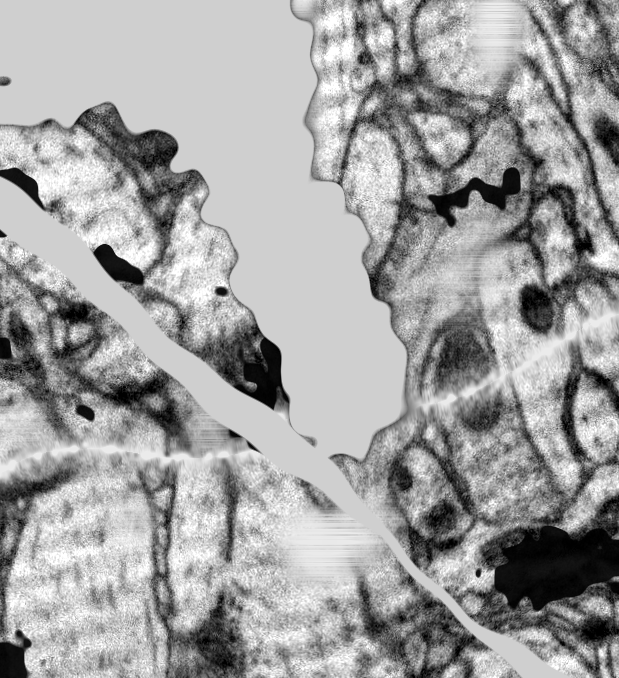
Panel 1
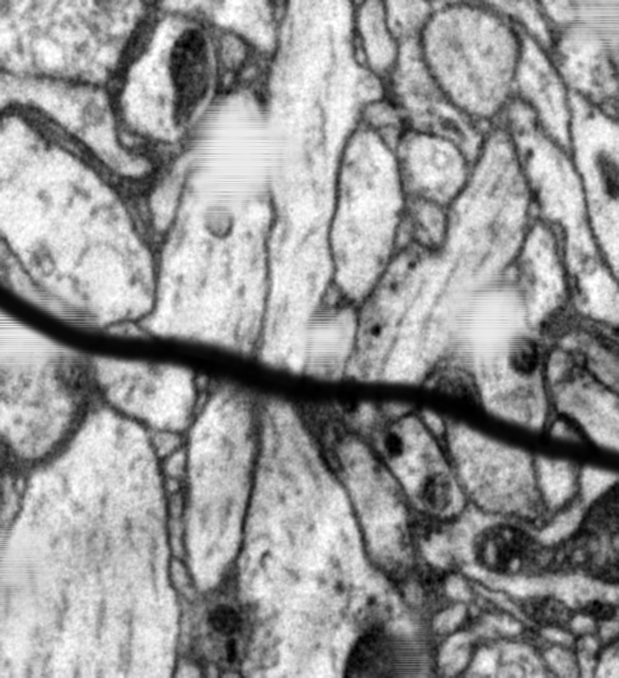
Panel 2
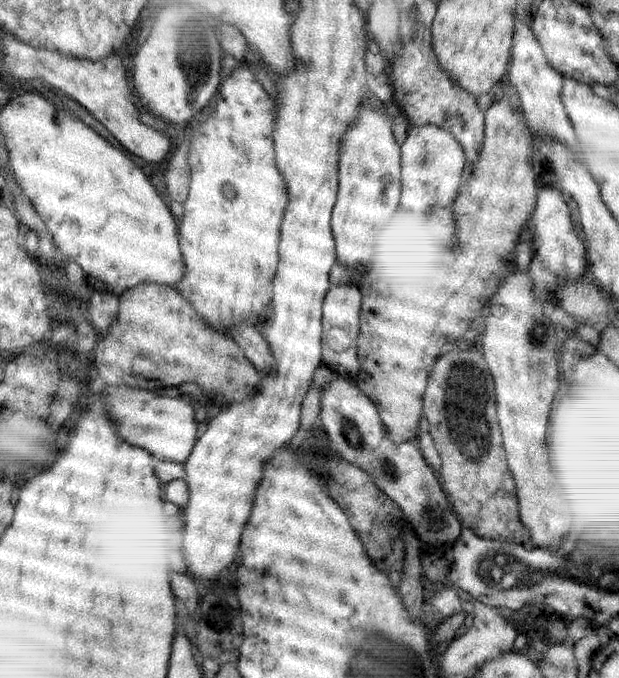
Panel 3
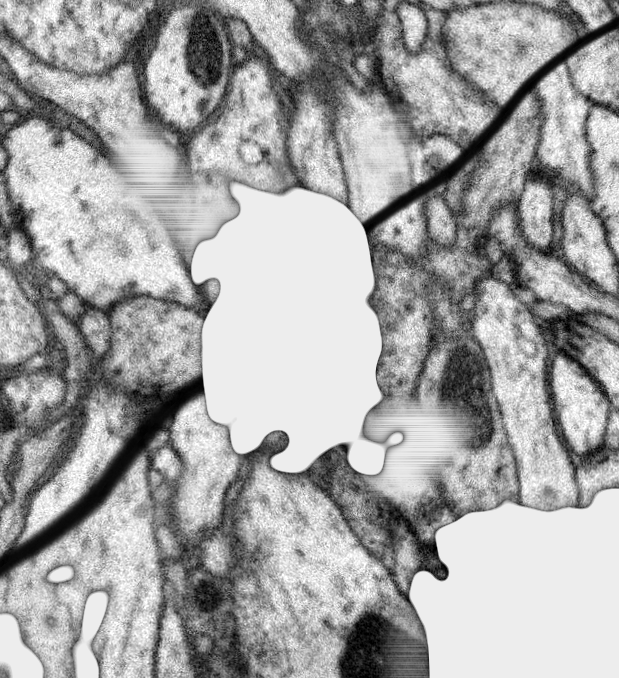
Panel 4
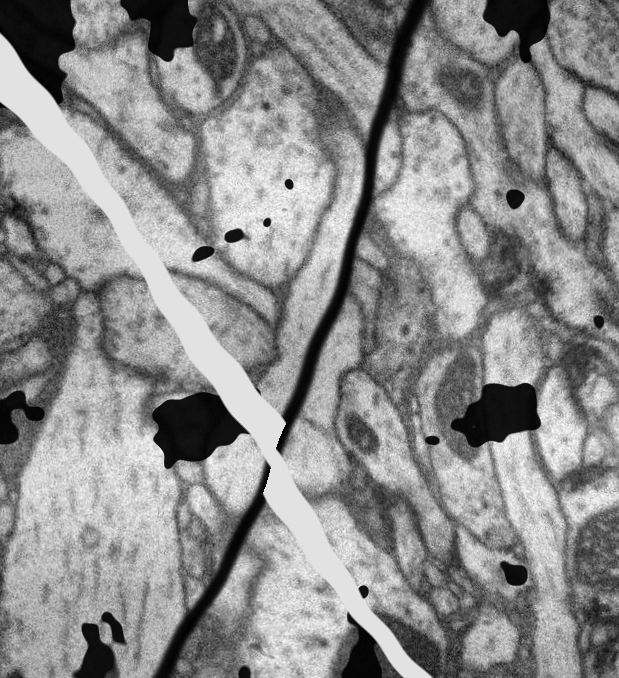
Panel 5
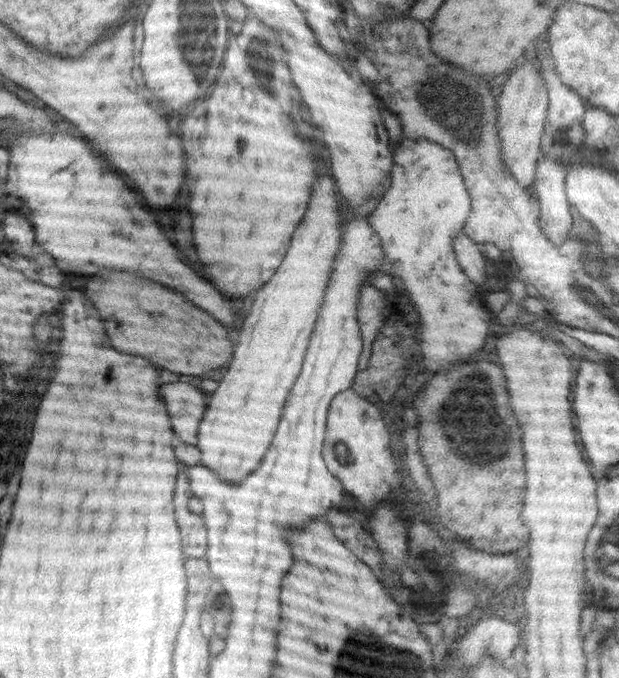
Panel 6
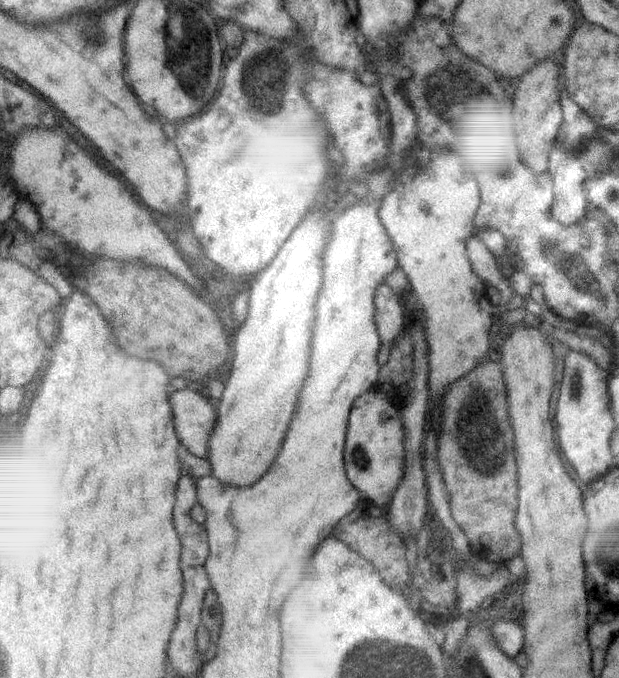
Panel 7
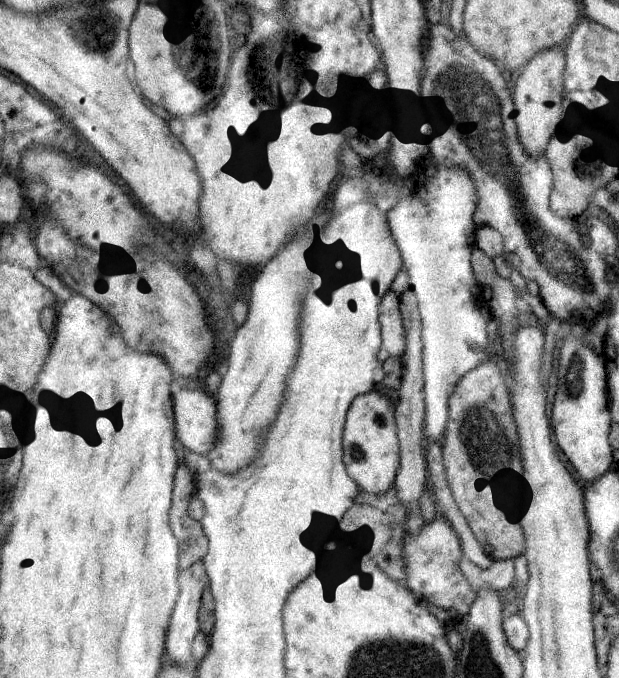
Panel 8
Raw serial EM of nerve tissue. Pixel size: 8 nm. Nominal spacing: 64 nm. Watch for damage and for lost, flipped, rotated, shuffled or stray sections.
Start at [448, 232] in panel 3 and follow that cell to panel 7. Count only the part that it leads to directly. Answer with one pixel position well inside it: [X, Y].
[485, 264]

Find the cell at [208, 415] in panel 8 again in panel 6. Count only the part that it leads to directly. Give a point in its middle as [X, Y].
[186, 401]

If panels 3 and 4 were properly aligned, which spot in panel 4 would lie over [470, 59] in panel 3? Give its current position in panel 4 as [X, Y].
[492, 80]

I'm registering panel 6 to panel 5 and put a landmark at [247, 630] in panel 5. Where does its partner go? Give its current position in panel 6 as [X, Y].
[273, 619]

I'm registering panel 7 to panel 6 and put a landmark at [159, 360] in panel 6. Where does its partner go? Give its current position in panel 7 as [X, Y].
[159, 365]

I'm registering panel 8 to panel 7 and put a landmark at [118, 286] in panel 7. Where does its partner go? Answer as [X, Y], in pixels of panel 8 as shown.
[118, 288]

